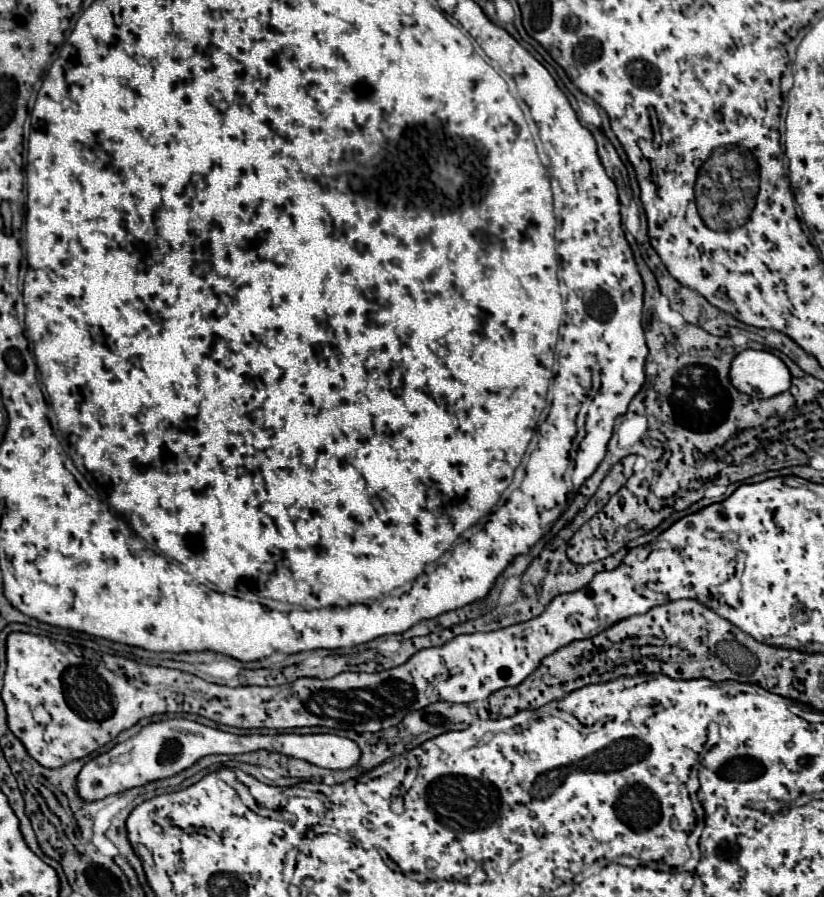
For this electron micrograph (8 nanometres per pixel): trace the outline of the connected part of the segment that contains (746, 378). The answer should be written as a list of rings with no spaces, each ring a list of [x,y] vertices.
[[[746,349],[734,357],[730,379],[738,391],[750,397],[768,399],[788,391],[792,375],[778,355]]]

